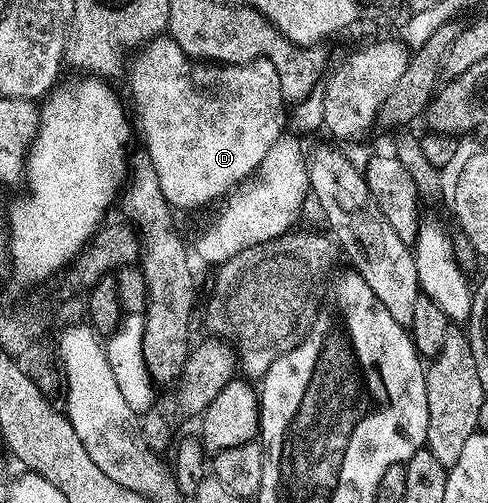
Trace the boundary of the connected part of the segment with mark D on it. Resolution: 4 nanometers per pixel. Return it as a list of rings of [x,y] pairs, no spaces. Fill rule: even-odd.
[[[160,36],[147,43],[130,59],[129,69],[125,74],[126,78],[128,84],[131,85],[131,98],[135,101],[135,114],[139,117],[139,130],[143,133],[142,149],[149,156],[153,168],[157,172],[157,184],[161,186],[161,196],[165,196],[167,203],[176,211],[195,210],[198,206],[207,206],[214,198],[222,199],[228,192],[234,191],[236,187],[254,175],[261,160],[265,160],[265,152],[269,152],[269,148],[273,148],[273,144],[285,132],[283,121],[285,123],[288,121],[289,110],[281,92],[281,80],[268,58],[256,58],[254,62],[245,66],[204,64],[202,61],[189,57],[171,37]]]

